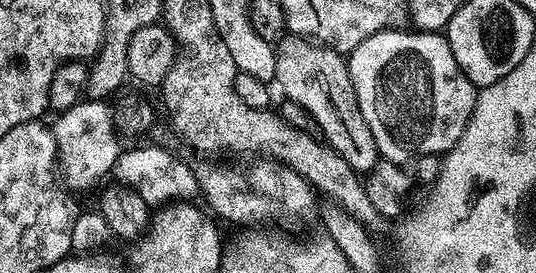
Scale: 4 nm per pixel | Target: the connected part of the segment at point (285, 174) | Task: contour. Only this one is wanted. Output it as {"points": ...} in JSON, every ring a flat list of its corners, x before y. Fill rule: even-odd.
{"points":[[261,160,248,172,239,168,194,169,198,191,207,199,206,207,231,224,277,224,289,228,293,222,307,224,318,219,319,200,307,180,278,161]]}

